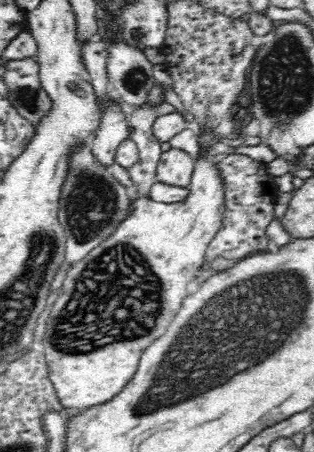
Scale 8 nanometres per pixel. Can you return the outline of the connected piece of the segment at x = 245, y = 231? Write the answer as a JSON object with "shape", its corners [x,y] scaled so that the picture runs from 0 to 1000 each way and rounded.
{"shape":[[[736,338],[701,354],[688,372],[710,405],[717,473],[704,504],[662,544],[656,573],[672,577],[685,569],[710,569],[764,575],[844,555],[857,535],[847,504],[876,480],[876,445],[889,429],[873,394],[850,385],[841,361],[806,354],[790,341]]]}

